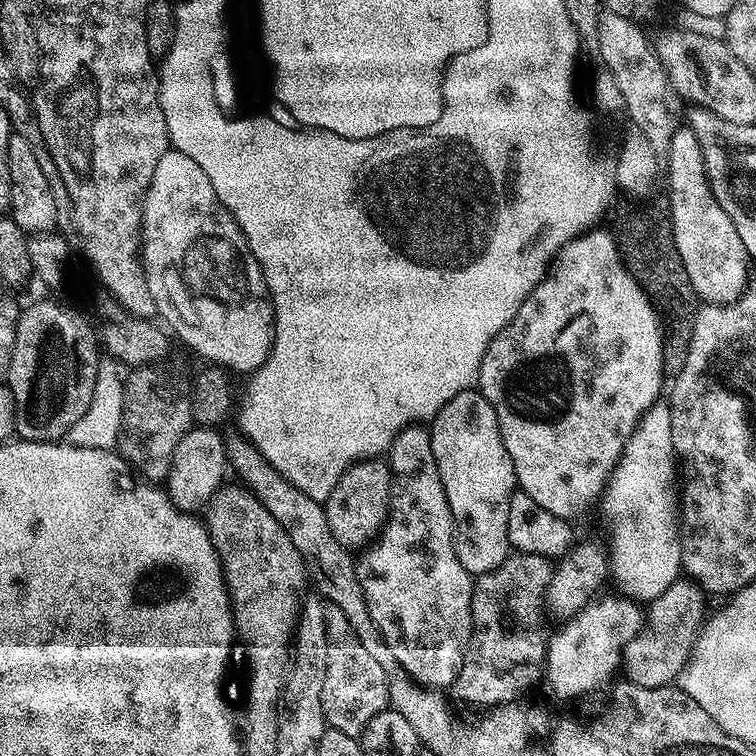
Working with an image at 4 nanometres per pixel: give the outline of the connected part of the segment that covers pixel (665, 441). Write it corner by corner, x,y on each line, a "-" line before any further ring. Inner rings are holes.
657,402
648,407
639,424
632,431
631,438
624,443
624,452
614,470
608,475
598,509
604,515
612,537
606,543
610,557
610,576
623,595
637,601
650,602
662,594
675,580
681,579
680,541
678,539
678,492
672,489
672,479
677,479
672,450
672,409
667,403

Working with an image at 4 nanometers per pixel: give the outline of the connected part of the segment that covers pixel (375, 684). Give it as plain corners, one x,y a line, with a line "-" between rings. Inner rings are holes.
338,639
338,658
329,660
334,666
326,666
326,682
322,686
322,714
325,725
334,730
342,730
342,734
361,737
367,732
376,717
389,711
388,672
378,666
378,661
369,654
366,646
359,642
-
340,673
344,680
340,680
-
332,704
340,704
335,708

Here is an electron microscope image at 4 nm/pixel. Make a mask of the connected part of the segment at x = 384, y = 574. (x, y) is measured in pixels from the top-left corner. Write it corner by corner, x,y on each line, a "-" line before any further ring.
413,422
404,428
396,436
390,449
390,467
392,470
392,499
388,501
388,520
384,524
384,529
375,541
367,545
364,557
359,557
358,571
360,573
360,585
364,591
366,604
370,610
370,618
374,618
374,626
382,634
382,638
390,646
394,658
404,671
416,681
417,684
425,685
433,690
444,690
455,685
456,675
462,670
462,662
468,655
468,643
472,637
472,585
474,577
471,572
467,572
458,562
456,553
456,534
452,526
452,515
450,506
446,502
446,490
440,481
440,471
434,462
434,450
432,449
432,433
423,423

